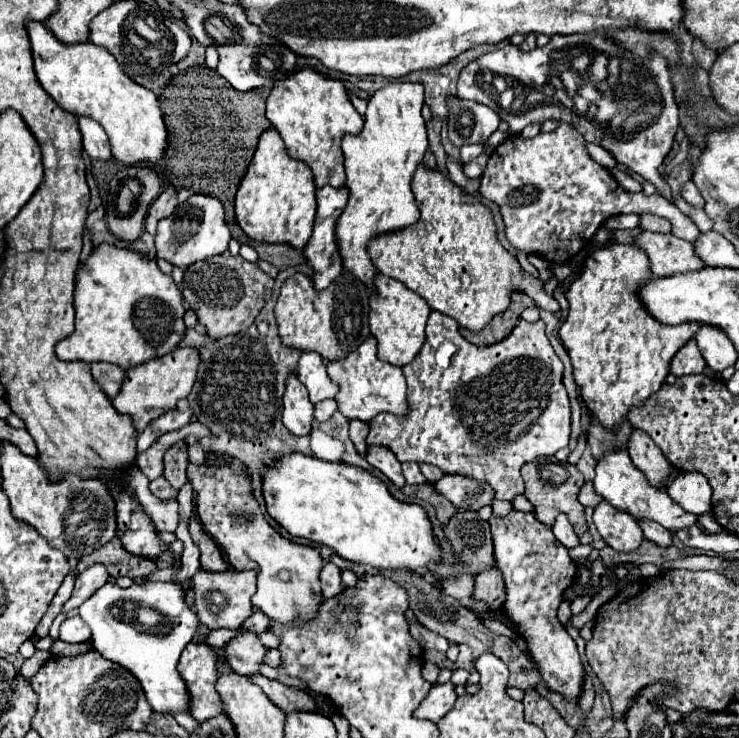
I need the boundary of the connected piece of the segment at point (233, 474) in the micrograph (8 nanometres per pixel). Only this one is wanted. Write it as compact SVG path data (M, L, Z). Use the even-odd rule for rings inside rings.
M232 460L226 466L188 464L186 474L196 492L196 514L204 530L224 548L232 568L258 570L260 580L258 590L252 596L252 604L280 624L292 622L296 616L314 618L322 602L318 578L322 570L320 550L314 546L296 544L276 532L252 494L252 480L242 462Z

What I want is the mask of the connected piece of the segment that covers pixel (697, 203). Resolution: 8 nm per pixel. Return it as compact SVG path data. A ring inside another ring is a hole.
M686 182L686 186L682 188L682 198L688 204L692 204L694 208L704 208L704 200L702 200L702 196L700 196L700 192L698 192L694 182Z

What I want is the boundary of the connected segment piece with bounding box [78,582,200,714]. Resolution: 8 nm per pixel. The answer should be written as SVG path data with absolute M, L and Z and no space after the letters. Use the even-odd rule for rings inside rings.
M106 582L98 592L94 592L82 606L78 614L92 630L92 646L108 660L128 668L140 682L146 692L154 712L190 712L190 692L182 682L176 664L182 650L192 642L194 632L198 632L200 622L192 606L186 602L186 588L178 582L146 582L132 584L130 588L120 588L114 582ZM118 602L136 602L140 606L152 608L162 614L164 622L158 624L160 632L146 632L136 622L118 620L112 614L112 606Z

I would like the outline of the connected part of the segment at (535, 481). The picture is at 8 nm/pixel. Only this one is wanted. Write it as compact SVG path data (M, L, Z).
M542 456L522 466L522 478L526 484L526 498L532 502L534 514L542 524L552 526L558 514L566 514L578 536L582 536L588 530L588 524L584 518L584 506L578 502L578 492L580 492L580 486L584 484L584 476L576 466L568 462L560 462L554 456Z

